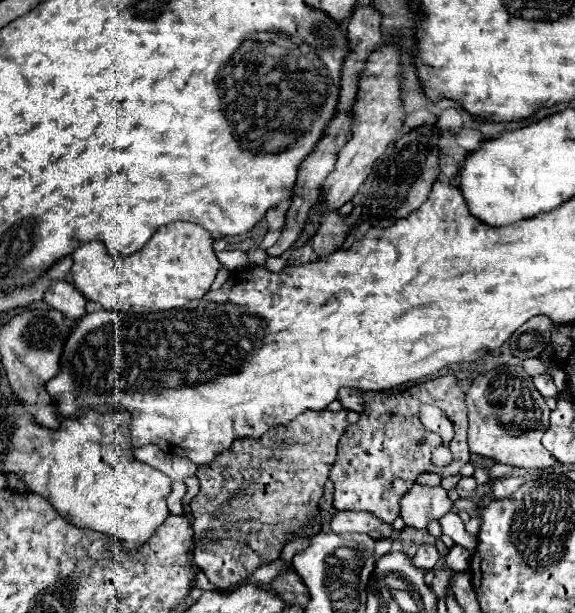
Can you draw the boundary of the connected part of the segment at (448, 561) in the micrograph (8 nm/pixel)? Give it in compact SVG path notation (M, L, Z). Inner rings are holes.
M453 546L445 556L445 566L453 572L457 570L463 572L463 570L469 570L469 560L471 560L471 554L463 546Z

